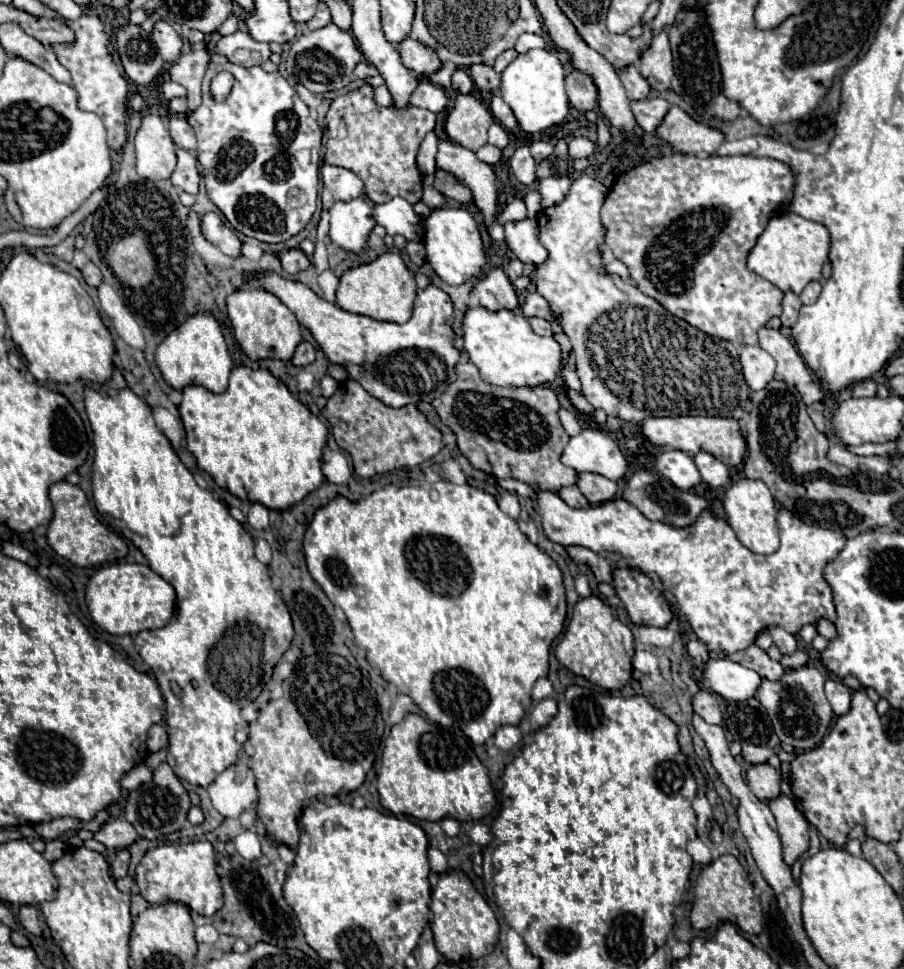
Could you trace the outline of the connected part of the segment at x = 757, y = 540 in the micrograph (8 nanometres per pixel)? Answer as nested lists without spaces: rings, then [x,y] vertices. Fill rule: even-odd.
[[[738,479],[724,497],[724,509],[728,515],[728,523],[734,529],[736,537],[740,539],[742,545],[746,545],[754,553],[768,555],[776,551],[778,547],[778,525],[776,525],[776,503],[766,487],[764,481],[760,479]]]

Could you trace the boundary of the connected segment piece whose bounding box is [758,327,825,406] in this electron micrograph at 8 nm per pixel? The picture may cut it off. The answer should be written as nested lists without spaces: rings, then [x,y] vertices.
[[[762,327],[758,335],[760,335],[760,347],[764,351],[768,351],[778,363],[776,379],[794,385],[800,391],[802,401],[807,406],[822,401],[825,393],[807,366],[804,365],[794,343],[788,337],[784,337],[780,331],[766,329],[766,327]]]

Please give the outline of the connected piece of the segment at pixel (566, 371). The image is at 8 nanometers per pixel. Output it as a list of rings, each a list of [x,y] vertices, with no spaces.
[[[568,365],[562,369],[562,375],[564,375],[564,381],[566,381],[566,385],[568,385],[570,389],[574,389],[576,393],[582,393],[582,383],[580,383],[578,375],[576,375]]]

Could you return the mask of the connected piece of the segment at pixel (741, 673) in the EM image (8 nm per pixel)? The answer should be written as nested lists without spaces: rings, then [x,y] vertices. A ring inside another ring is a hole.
[[[710,659],[704,677],[708,679],[710,689],[728,701],[744,701],[756,697],[756,691],[762,683],[762,677],[756,671],[730,659]]]

